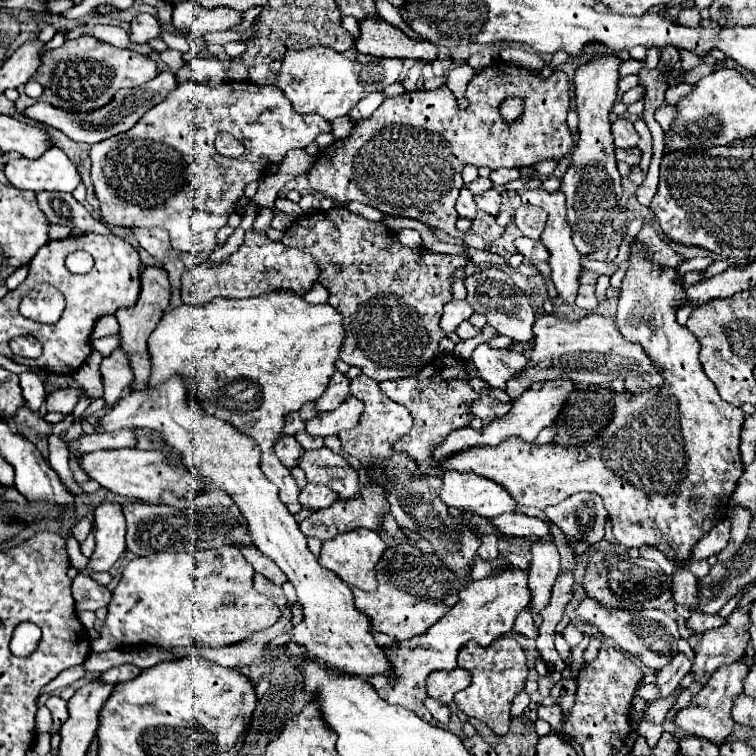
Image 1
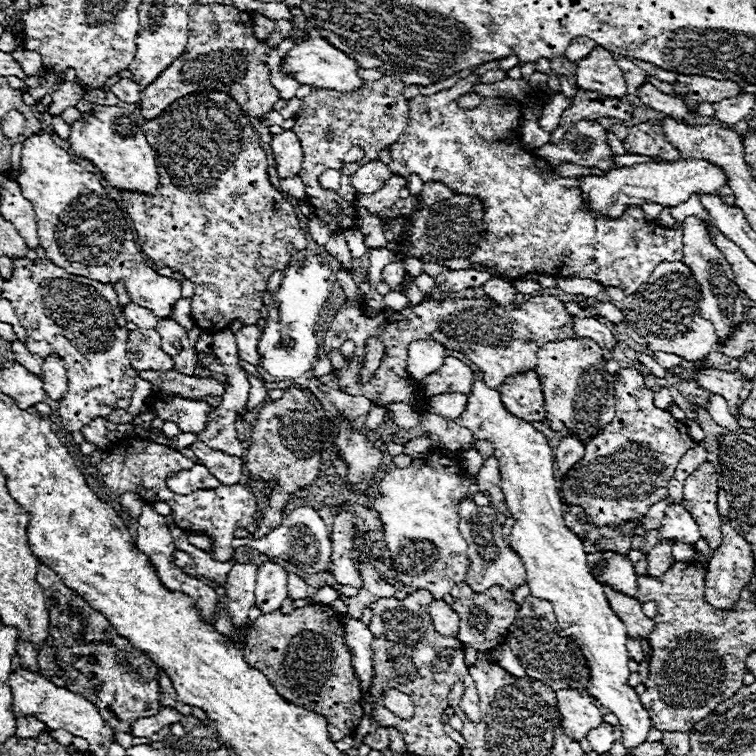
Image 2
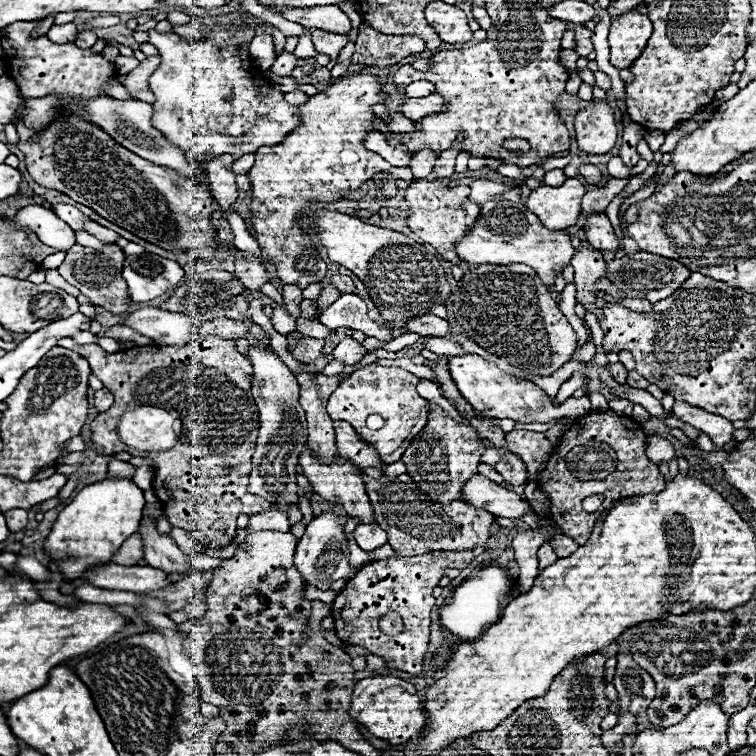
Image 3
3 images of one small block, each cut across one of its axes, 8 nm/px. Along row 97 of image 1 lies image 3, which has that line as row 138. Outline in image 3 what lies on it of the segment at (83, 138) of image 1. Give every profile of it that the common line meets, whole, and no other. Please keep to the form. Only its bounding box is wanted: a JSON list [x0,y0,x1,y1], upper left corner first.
[88,98,204,180]

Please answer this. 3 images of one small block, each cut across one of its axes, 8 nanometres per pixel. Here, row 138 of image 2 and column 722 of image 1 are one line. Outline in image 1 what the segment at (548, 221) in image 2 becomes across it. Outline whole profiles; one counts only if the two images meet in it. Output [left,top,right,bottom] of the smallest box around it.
[436,240,744,566]

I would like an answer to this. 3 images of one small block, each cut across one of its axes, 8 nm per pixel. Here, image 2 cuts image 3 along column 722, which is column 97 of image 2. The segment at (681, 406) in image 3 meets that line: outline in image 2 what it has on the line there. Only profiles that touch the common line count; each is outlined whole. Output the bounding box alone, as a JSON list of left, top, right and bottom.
[82,418,108,450]

